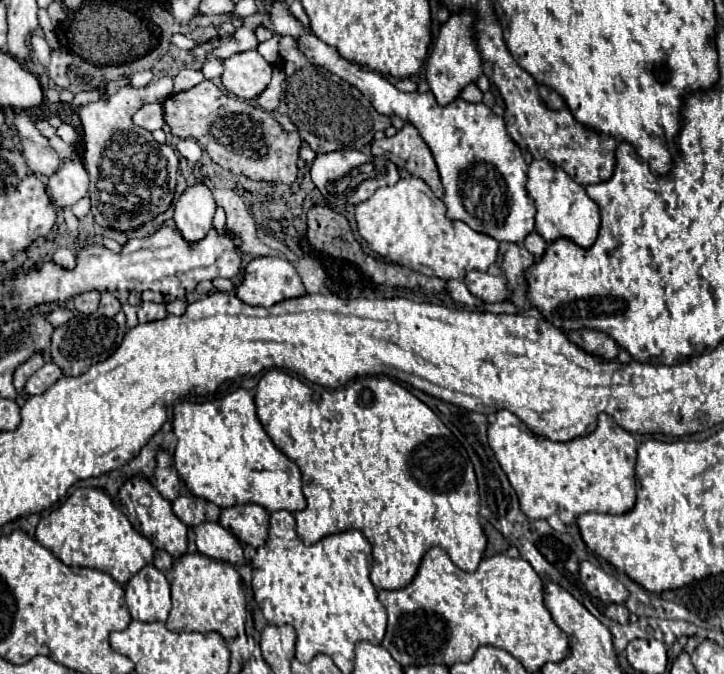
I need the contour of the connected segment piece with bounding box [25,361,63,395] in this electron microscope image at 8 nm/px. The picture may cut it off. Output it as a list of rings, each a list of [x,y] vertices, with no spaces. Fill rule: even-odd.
[[[47,361],[35,375],[31,375],[31,379],[27,379],[25,393],[27,395],[43,395],[61,375],[63,375],[63,371],[53,361]]]

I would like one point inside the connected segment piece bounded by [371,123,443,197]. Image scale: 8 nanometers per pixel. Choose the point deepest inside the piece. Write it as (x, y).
(406, 149)

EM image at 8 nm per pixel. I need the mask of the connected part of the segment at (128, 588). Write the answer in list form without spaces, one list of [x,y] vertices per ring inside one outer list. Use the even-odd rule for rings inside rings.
[[[147,565],[125,585],[125,603],[135,621],[165,621],[171,611],[169,581],[155,565]]]

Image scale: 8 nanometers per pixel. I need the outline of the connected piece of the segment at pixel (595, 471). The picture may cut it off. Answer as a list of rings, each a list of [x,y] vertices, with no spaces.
[[[497,411],[487,435],[499,465],[519,497],[521,511],[529,519],[559,515],[565,525],[573,525],[579,515],[589,511],[623,515],[635,505],[637,441],[605,413],[599,415],[599,425],[593,433],[567,443],[537,437],[511,411]]]

